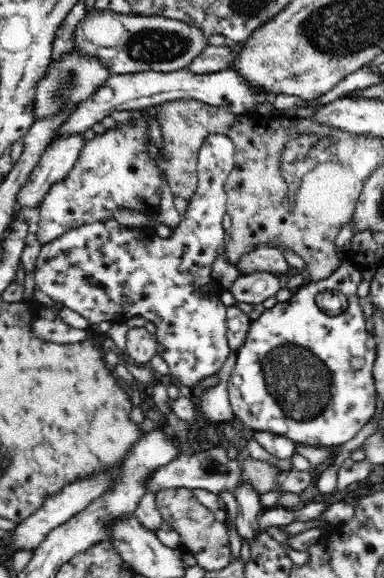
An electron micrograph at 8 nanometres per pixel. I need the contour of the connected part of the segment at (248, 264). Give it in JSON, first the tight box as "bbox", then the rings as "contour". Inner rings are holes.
{"bbox":[236,246,291,278],"contour":[[[260,246],[252,254],[244,256],[244,260],[236,264],[236,267],[243,276],[252,275],[253,272],[268,271],[278,276],[284,274],[287,278],[291,266],[279,248]]]}

